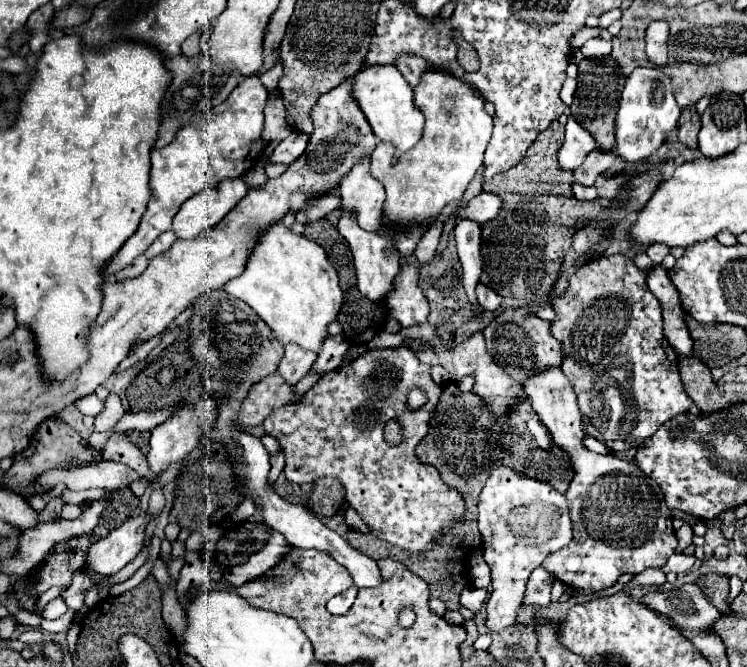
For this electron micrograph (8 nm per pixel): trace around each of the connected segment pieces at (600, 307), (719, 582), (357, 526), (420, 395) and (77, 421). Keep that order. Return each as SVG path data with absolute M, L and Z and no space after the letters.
M614 254L584 264L584 268L572 276L568 288L556 298L554 312L556 318L550 322L550 332L562 344L560 370L574 386L586 434L616 454L622 454L642 446L666 420L688 412L692 398L682 386L678 356L662 334L662 308L646 286L646 272L640 270L632 258Z
M710 574L710 582L708 582L708 578L706 576L702 576L702 578L698 578L698 582L696 582L700 588L708 588L706 590L706 596L712 600L712 604L724 614L724 612L728 612L730 608L726 606L726 596L728 596L728 590L730 590L730 586L728 586L728 576L720 576L720 574Z
M349 507L344 512L344 519L350 529L357 530L364 534L369 532L369 528L366 523L353 508Z
M412 388L412 390L408 392L408 396L406 396L406 408L408 408L410 412L414 412L414 410L422 408L424 404L426 404L424 390L420 390L420 388Z
M74 404L65 407L58 415L65 422L69 422L69 425L74 428L78 434L80 434L82 440L86 441L94 431L88 430L83 424L84 416L80 413Z

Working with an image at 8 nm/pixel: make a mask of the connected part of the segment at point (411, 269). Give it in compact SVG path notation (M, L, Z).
M406 262L400 268L400 276L396 276L392 296L388 296L386 300L390 316L400 320L402 326L414 326L426 322L428 318L428 300L418 286L418 276L418 268Z

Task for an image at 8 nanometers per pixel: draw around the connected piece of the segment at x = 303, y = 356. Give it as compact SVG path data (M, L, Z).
M286 344L284 358L280 360L278 370L286 382L296 384L298 380L302 380L302 376L306 376L310 372L316 358L318 358L318 354L308 352L304 348L300 348L298 344Z

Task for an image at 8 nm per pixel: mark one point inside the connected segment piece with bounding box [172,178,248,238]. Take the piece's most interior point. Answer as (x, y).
(207, 208)

